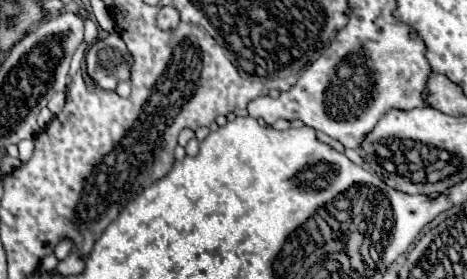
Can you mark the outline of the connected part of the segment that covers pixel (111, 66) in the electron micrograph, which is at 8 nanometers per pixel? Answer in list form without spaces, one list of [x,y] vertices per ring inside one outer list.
[[[117,32],[109,34],[105,40],[97,40],[87,52],[87,74],[103,90],[115,90],[119,80],[129,80],[131,54]]]

